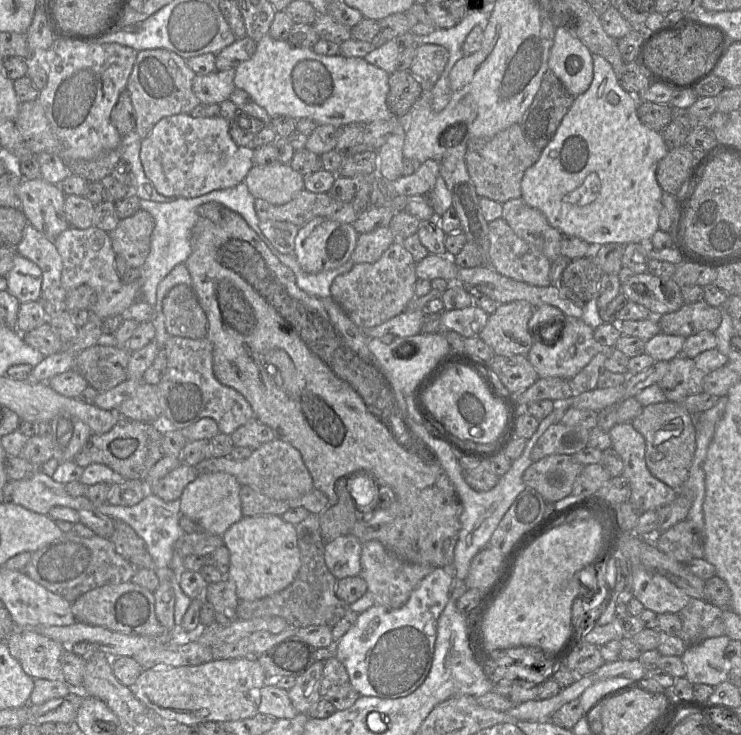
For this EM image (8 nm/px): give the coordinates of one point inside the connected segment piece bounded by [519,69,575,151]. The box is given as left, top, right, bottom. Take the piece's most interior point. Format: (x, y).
(539, 123)

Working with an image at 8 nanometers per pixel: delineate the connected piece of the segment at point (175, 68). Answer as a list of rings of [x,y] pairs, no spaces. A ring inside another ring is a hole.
[[[164,48],[138,51],[126,86],[135,110],[138,137],[145,138],[161,118],[190,113],[201,104],[192,89],[195,76],[185,59],[173,51]]]

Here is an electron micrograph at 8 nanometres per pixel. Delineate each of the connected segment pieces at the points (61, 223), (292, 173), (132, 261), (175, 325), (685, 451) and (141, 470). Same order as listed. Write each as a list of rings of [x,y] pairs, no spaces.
[[[43,178],[22,179],[18,185],[20,209],[27,222],[48,239],[55,239],[70,227],[65,213],[65,197],[59,185]]]
[[[281,163],[270,166],[253,165],[243,183],[255,199],[281,205],[304,189],[304,176],[290,165]]]
[[[139,209],[132,216],[120,219],[117,226],[109,232],[115,254],[125,260],[128,268],[139,268],[146,261],[150,251],[150,240],[153,228],[153,217],[147,211]]]
[[[192,284],[174,286],[163,299],[162,311],[169,336],[190,339],[207,336],[207,317]]]
[[[666,400],[643,407],[631,424],[645,439],[645,461],[651,474],[674,490],[681,490],[696,449],[694,416],[681,403]]]
[[[122,418],[110,431],[93,433],[73,461],[83,468],[91,464],[105,465],[125,480],[144,480],[152,467],[164,456],[162,440],[161,425]]]

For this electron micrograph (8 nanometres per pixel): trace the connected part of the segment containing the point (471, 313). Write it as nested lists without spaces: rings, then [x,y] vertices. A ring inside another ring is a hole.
[[[477,306],[441,312],[442,330],[451,330],[463,338],[478,336],[486,325],[489,314]]]

